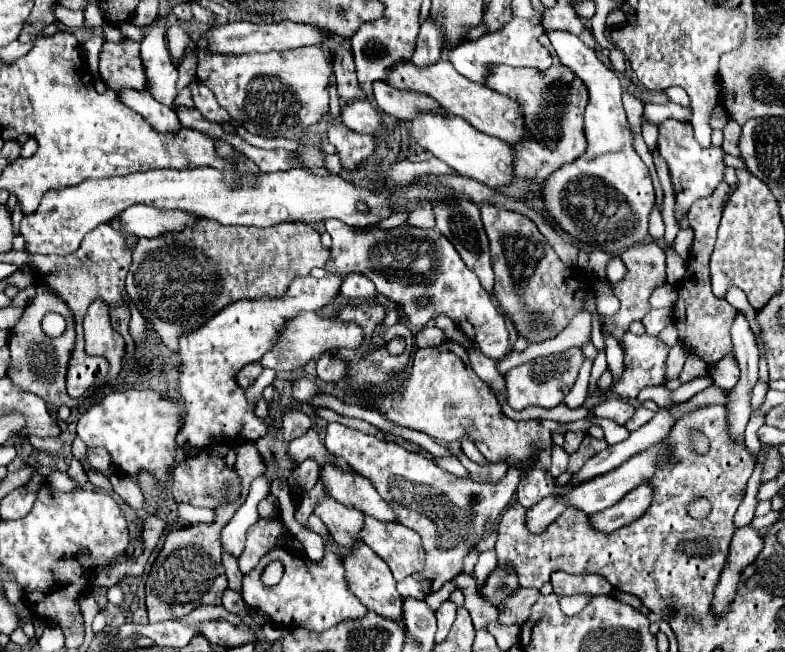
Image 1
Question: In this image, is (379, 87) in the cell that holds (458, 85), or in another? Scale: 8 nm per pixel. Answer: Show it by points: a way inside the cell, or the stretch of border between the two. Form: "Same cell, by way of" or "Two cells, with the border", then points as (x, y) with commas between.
Two cells, with the border (386, 80), (386, 82), (399, 89), (413, 89), (413, 91), (429, 95), (429, 97), (439, 102), (439, 105), (446, 111), (446, 114)

